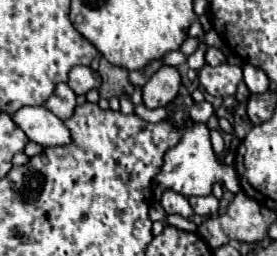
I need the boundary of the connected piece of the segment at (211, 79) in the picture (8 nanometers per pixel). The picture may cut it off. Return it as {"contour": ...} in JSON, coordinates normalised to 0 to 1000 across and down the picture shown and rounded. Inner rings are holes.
{"contour":[[[805,242],[791,258],[733,258],[718,273],[718,320],[762,375],[848,375],[856,328],[877,313],[877,266],[856,250]]]}

